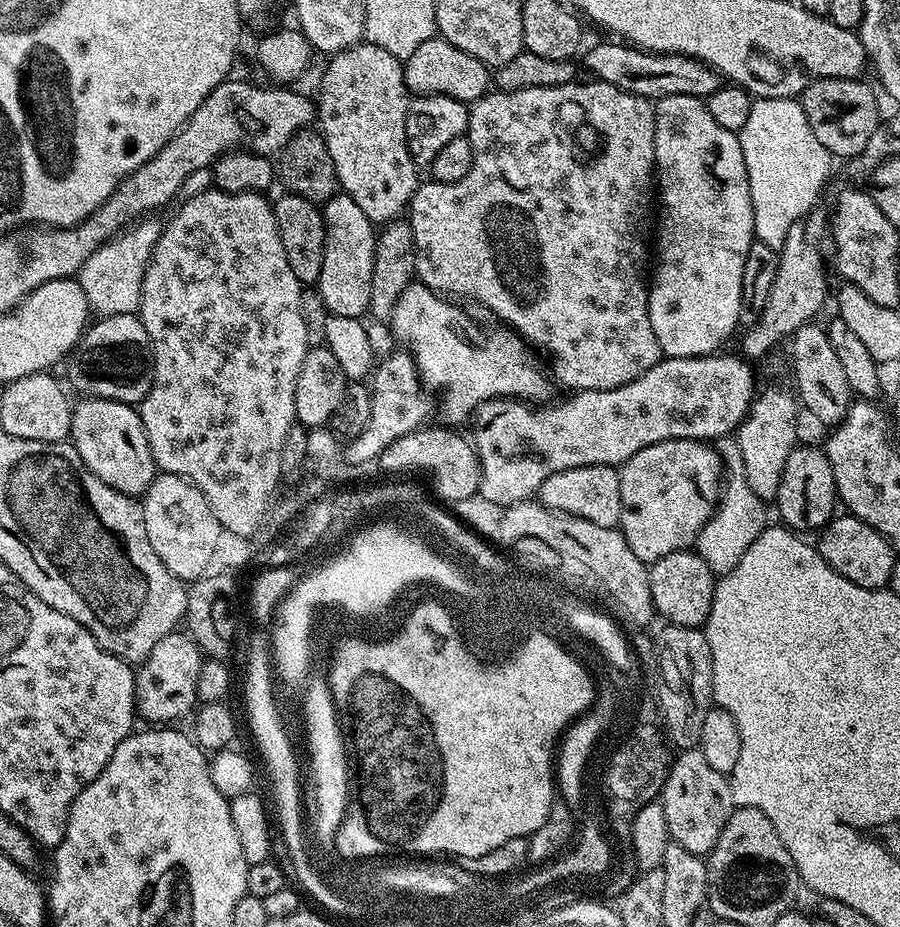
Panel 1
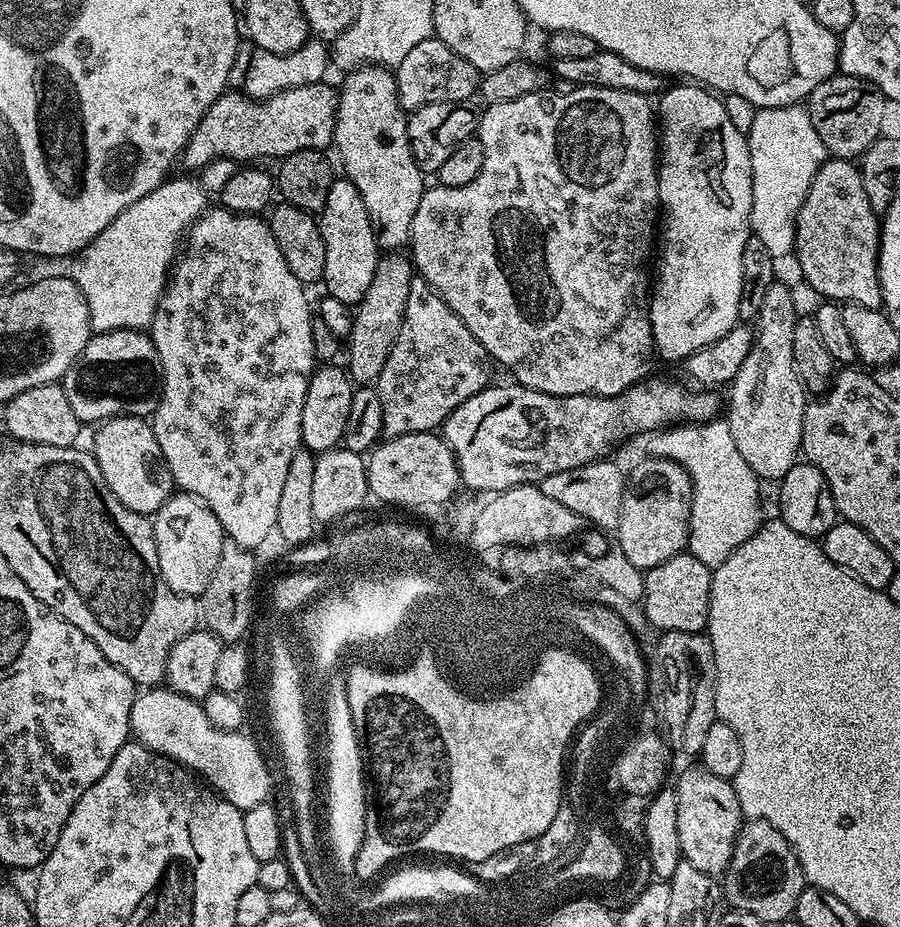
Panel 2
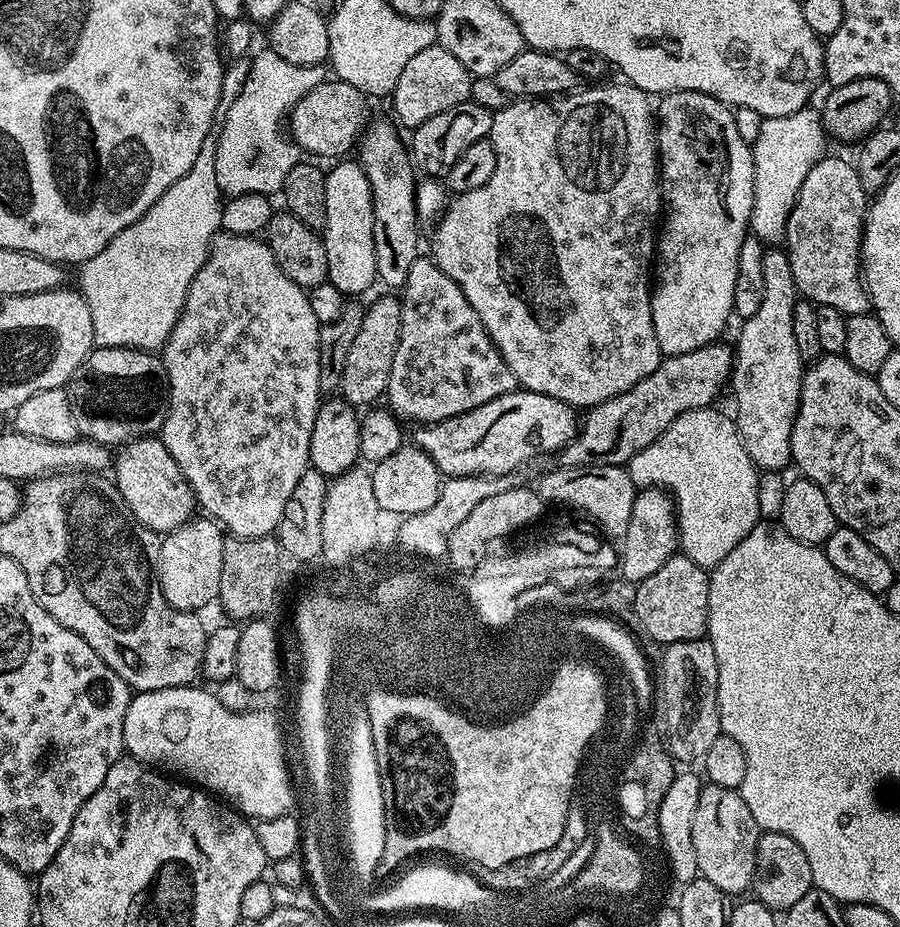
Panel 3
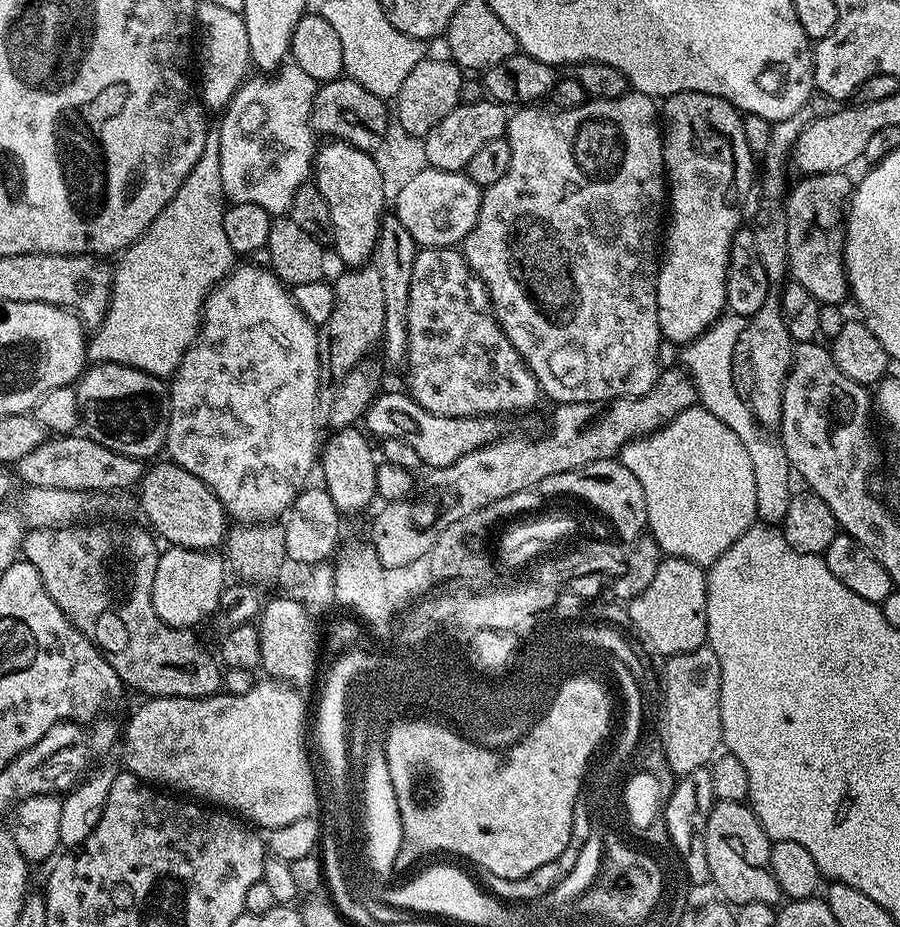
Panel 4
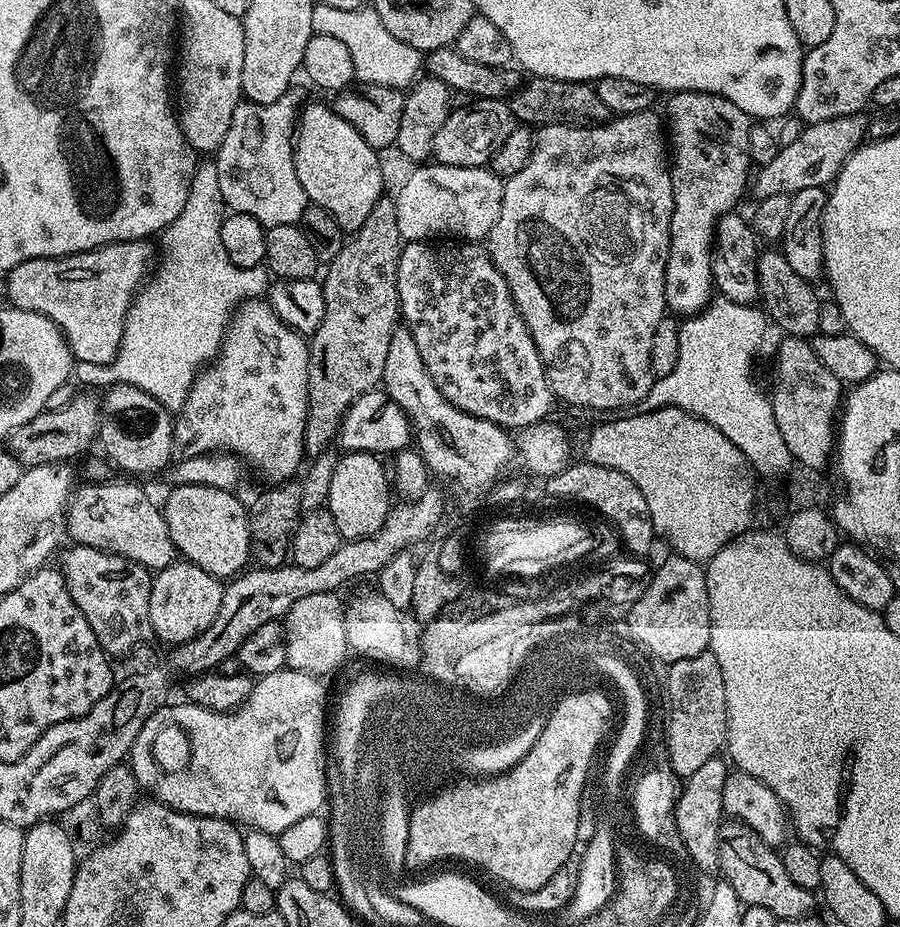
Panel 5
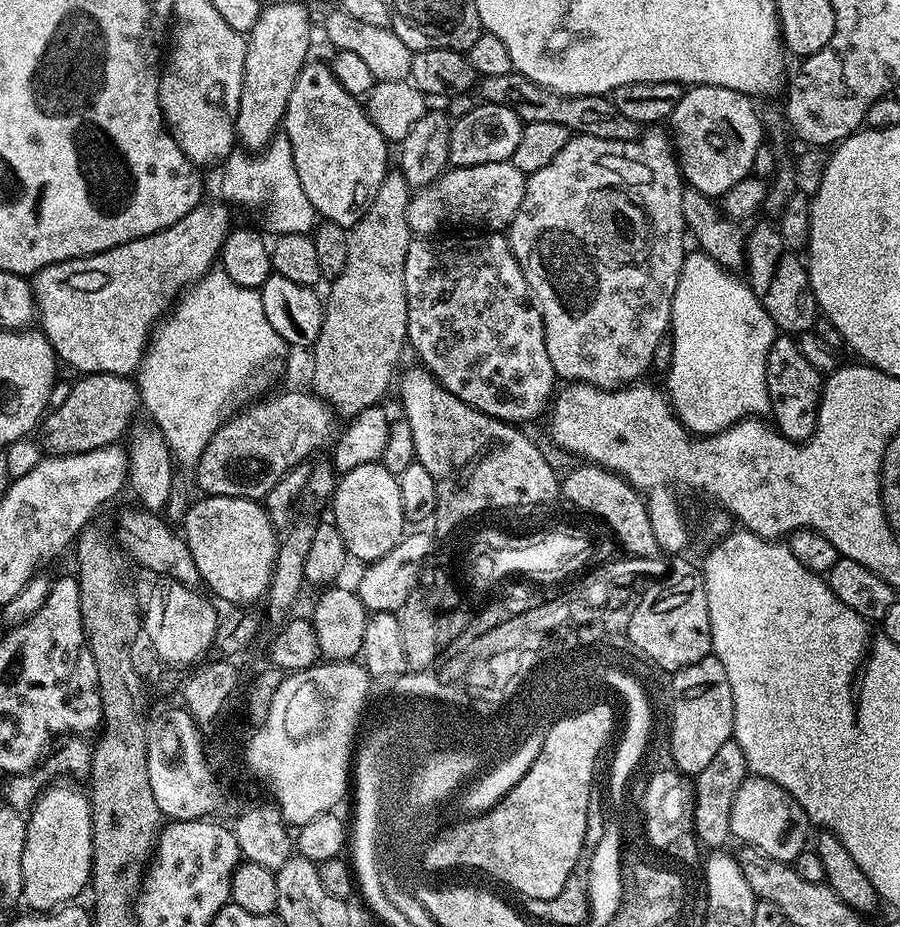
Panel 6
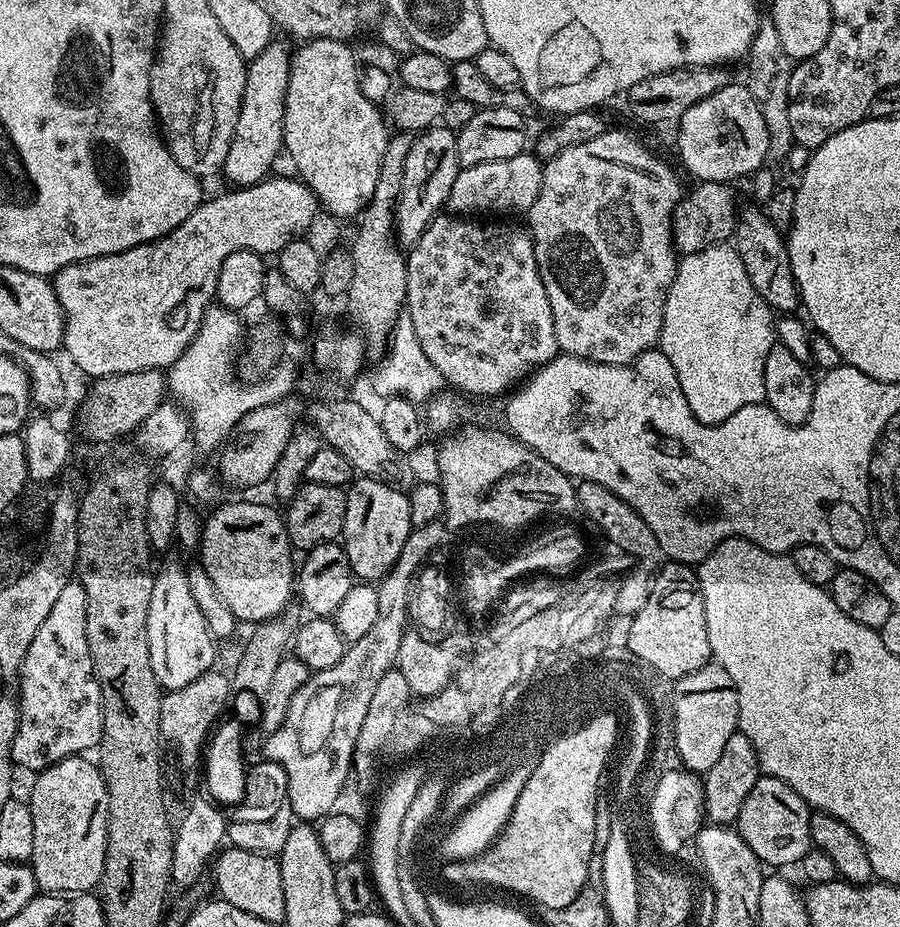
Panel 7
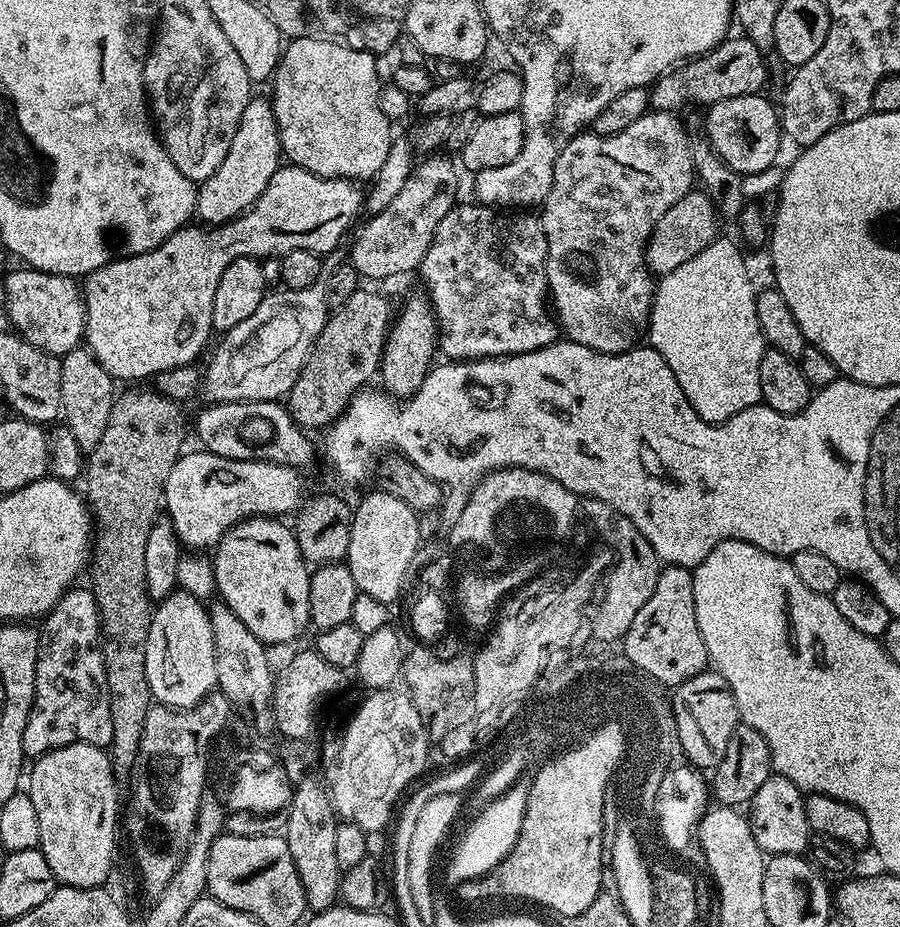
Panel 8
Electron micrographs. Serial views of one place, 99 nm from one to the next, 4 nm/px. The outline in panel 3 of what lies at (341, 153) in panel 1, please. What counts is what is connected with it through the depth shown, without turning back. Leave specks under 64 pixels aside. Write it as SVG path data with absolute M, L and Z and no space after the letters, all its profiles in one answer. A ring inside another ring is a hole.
M373 119L365 127L358 141L358 162L364 167L366 178L370 178L370 190L374 202L374 258L376 259L376 275L379 283L385 284L385 289L403 289L406 278L410 274L410 266L414 266L420 248L421 221L416 214L417 173L410 159L409 149L400 141L400 136L384 120Z

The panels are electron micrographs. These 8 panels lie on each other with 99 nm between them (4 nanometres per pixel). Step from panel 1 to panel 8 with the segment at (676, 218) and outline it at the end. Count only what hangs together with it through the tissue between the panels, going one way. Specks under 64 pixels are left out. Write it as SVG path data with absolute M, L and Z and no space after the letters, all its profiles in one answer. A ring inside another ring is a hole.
M767 95L739 96L726 98L722 102L711 105L704 117L704 128L712 143L713 150L741 174L760 172L775 165L780 152L782 129L780 117L775 103L767 100Z

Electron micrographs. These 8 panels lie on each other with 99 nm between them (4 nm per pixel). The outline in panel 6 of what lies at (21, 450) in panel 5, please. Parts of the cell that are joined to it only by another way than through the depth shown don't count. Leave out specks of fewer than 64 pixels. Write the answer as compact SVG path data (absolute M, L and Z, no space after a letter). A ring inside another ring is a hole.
M89 372L79 379L73 383L70 398L62 406L51 409L39 429L39 443L52 456L82 454L117 443L137 419L136 411L141 411L140 390L135 379L109 372Z

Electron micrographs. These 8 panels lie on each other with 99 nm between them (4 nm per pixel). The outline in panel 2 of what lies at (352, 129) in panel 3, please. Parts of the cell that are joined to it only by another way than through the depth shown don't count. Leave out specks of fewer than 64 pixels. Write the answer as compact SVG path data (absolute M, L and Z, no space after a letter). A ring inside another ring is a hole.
M328 82L283 89L281 92L274 93L273 96L264 99L252 99L243 91L232 91L225 91L224 95L219 96L214 102L214 106L210 106L210 110L206 110L202 122L198 122L194 134L190 136L190 142L182 153L182 164L185 164L186 167L201 170L208 163L218 159L235 162L264 162L260 160L266 159L267 156L283 158L307 148L324 150L327 149L327 144L329 147L333 143L332 135L336 129L336 97L338 92L335 87L331 88Z

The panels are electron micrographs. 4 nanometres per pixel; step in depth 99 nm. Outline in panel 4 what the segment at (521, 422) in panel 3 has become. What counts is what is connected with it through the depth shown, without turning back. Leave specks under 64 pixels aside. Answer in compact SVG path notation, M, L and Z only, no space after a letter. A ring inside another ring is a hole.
M404 390L400 392L381 391L364 412L362 424L369 437L398 438L408 443L418 453L421 465L429 469L450 466L458 458L492 443L498 436L497 417L442 418L435 416L430 414L430 410L422 410L422 406L418 406L418 402L414 402L414 398Z

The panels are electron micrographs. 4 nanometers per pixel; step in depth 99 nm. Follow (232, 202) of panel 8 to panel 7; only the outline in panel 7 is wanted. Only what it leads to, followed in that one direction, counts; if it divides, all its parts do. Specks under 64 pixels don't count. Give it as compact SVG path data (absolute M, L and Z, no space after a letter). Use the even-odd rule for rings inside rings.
M279 42L268 44L262 54L247 61L248 77L242 94L242 106L238 110L236 137L230 142L222 169L222 176L229 180L229 185L249 188L273 171L272 163L284 147L286 86L291 65L290 48Z

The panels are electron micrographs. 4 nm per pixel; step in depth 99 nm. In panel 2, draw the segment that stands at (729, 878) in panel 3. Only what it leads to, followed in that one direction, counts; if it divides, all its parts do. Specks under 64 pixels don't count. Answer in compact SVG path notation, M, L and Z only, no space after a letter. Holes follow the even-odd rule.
M688 766L683 769L688 778L678 778L674 791L678 798L678 840L680 854L698 866L706 874L719 877L729 866L734 854L736 839L745 823L744 811L738 806L738 794L732 789L731 780L718 778L702 766ZM696 767L696 768L695 768ZM682 783L684 783L684 802L682 802Z

